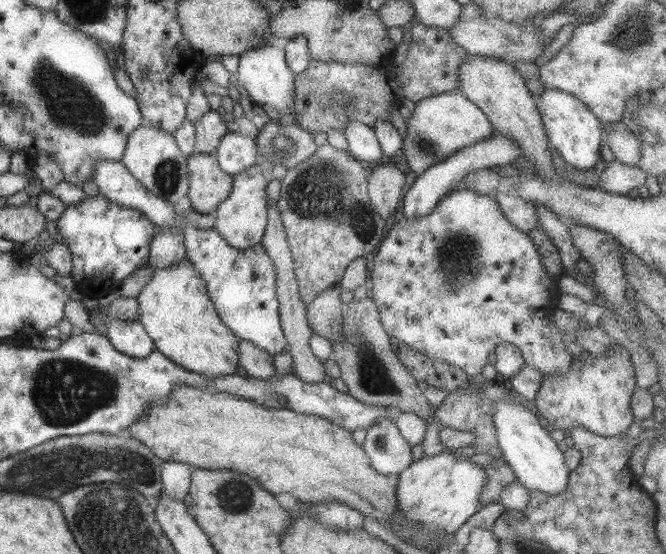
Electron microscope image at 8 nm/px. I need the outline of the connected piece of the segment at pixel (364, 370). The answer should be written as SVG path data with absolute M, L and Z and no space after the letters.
M361 299L343 304L341 339L333 341L332 360L337 363L340 378L347 387L346 394L363 404L385 406L398 412L413 412L425 425L431 420L434 411L427 404L423 393L416 386L416 380L397 360L391 350L389 335L383 330L375 303L369 299Z

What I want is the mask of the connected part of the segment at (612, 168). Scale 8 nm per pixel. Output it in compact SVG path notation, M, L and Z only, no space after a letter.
M613 161L602 170L596 188L607 193L626 195L629 190L643 184L646 184L645 173L639 167Z

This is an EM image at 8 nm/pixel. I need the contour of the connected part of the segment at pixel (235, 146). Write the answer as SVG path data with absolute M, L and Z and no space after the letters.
M239 132L226 133L217 146L214 157L219 168L232 177L237 172L253 166L258 150L255 140L242 136Z

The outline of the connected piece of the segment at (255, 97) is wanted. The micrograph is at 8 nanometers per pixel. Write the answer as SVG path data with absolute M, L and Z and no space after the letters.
M268 44L244 50L239 56L239 64L233 79L243 86L249 98L257 104L267 104L280 113L291 110L293 95L295 95L293 94L295 79L292 71L286 66L284 49Z

